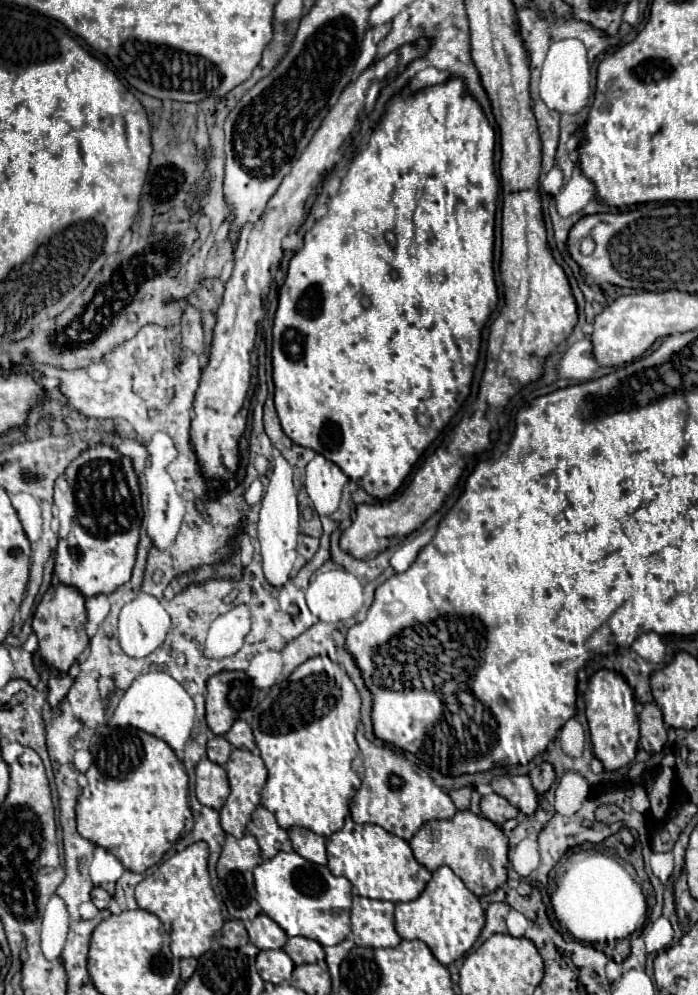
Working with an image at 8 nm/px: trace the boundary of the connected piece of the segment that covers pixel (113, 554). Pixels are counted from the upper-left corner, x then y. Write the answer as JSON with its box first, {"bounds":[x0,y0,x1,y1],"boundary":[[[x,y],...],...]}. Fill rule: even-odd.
{"bounds":[54,445,142,595],"boundary":[[[94,445],[88,447],[80,457],[76,457],[66,471],[56,479],[54,485],[54,505],[58,507],[60,521],[60,539],[56,547],[56,573],[64,585],[76,587],[82,595],[100,595],[112,593],[130,579],[136,545],[142,521],[142,497],[138,475],[134,473],[130,457],[116,453],[112,445]]]}

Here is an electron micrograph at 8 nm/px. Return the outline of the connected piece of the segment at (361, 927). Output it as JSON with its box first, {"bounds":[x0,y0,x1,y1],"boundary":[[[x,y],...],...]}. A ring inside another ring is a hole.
{"bounds":[351,897,402,947],"boundary":[[[354,897],[351,908],[354,943],[362,947],[396,947],[402,939],[394,929],[394,903]]]}

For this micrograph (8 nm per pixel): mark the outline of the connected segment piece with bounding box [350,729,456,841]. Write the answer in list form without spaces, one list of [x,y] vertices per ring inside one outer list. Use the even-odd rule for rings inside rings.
[[[364,731],[356,733],[358,747],[364,755],[364,779],[360,789],[350,801],[350,817],[356,823],[374,823],[384,827],[388,833],[394,833],[406,841],[420,829],[422,823],[430,819],[450,819],[456,813],[456,807],[450,795],[434,783],[434,779],[420,771],[410,759],[400,755],[402,751],[394,747],[374,745],[366,739]]]

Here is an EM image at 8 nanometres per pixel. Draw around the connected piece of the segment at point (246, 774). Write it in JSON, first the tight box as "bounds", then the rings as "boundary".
{"bounds":[220,749,268,839],"boundary":[[[234,749],[230,755],[230,761],[226,763],[226,773],[228,773],[228,781],[230,781],[230,795],[224,803],[224,807],[220,809],[220,823],[226,833],[240,839],[246,831],[252,811],[260,805],[260,793],[266,785],[268,771],[266,771],[264,761],[258,755],[246,751],[246,749]]]}

